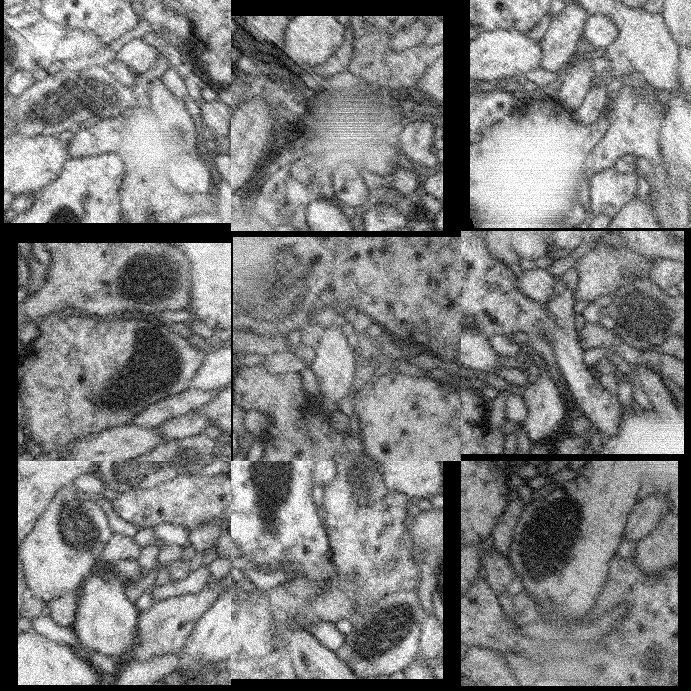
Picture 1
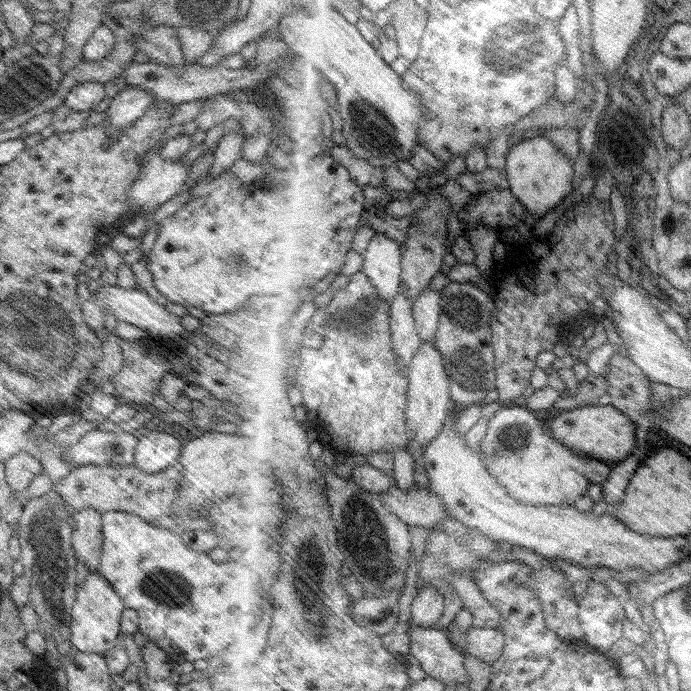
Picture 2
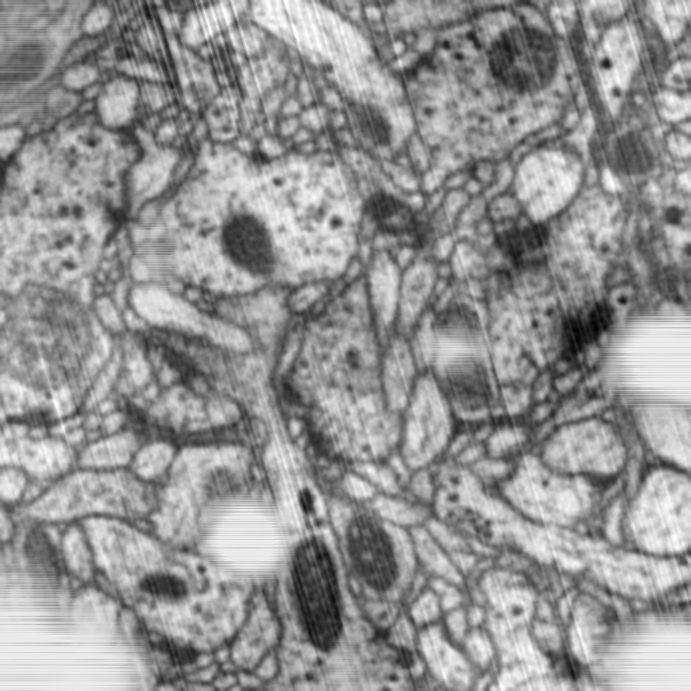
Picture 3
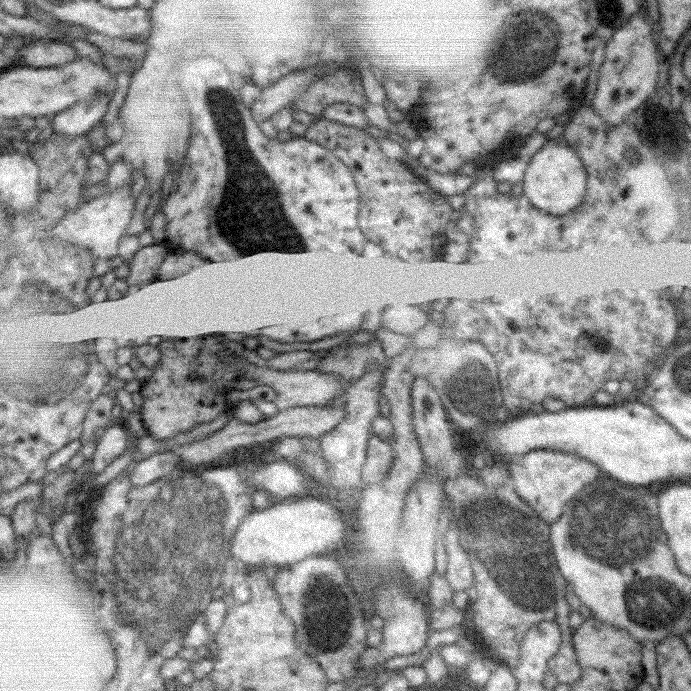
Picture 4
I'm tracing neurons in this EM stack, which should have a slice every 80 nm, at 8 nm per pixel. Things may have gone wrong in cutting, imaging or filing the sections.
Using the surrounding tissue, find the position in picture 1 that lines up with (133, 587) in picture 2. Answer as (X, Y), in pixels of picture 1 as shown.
(56, 198)

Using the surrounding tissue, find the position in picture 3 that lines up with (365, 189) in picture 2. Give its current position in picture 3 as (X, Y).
(366, 189)

